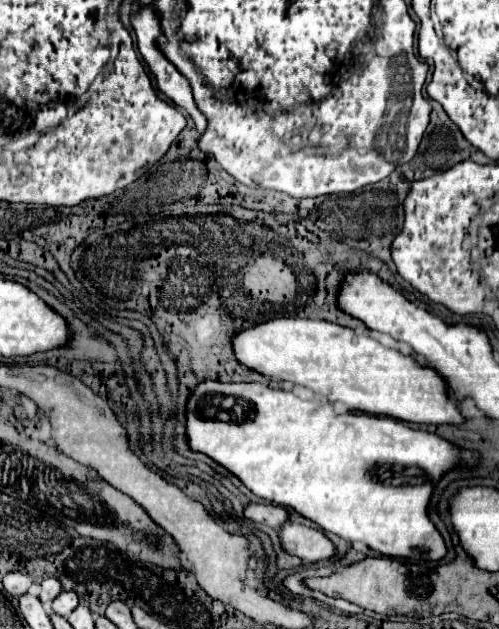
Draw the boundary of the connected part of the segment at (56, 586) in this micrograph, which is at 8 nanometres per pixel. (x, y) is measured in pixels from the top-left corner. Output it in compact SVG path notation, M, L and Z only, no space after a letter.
M47 578L47 580L41 582L41 594L39 594L39 598L41 598L41 602L45 606L49 606L59 596L59 592L61 592L61 582L57 578Z

